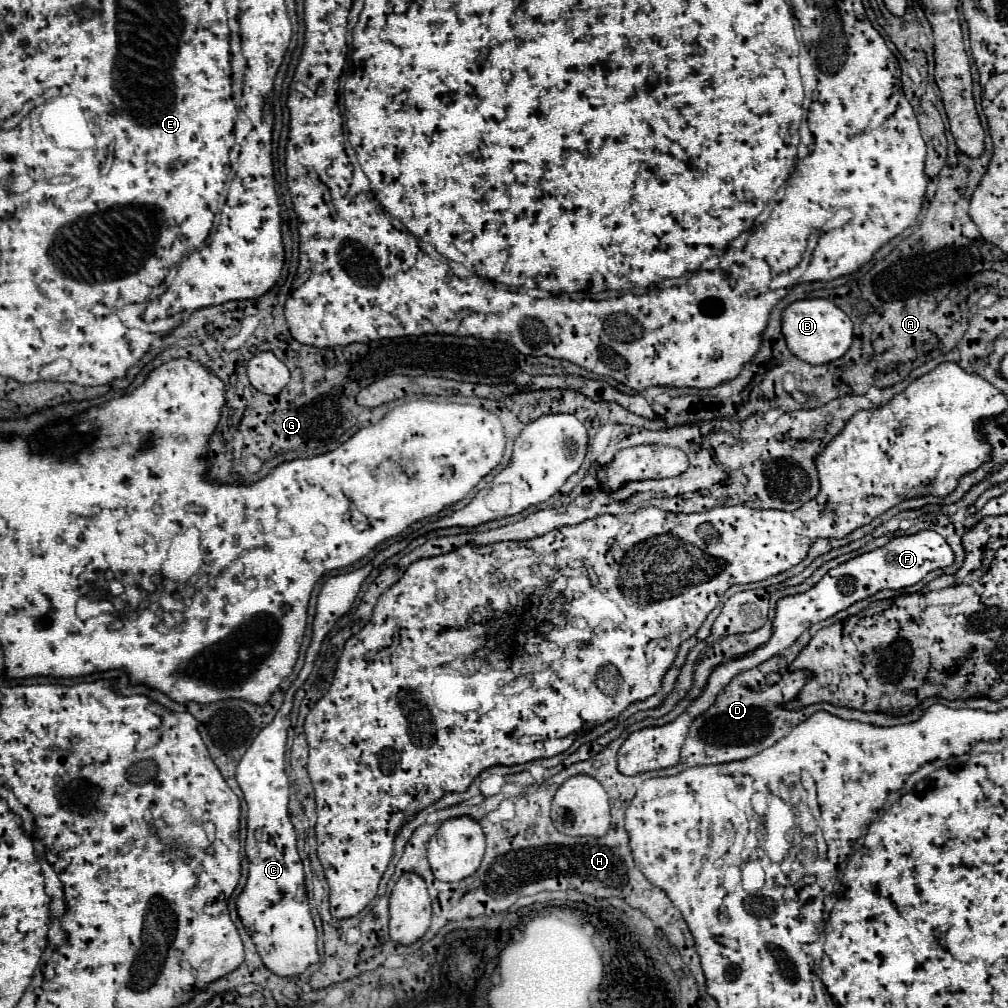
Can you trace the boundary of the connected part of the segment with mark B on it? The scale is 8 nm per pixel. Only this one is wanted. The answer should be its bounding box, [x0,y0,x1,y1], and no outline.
[782,300,852,364]

